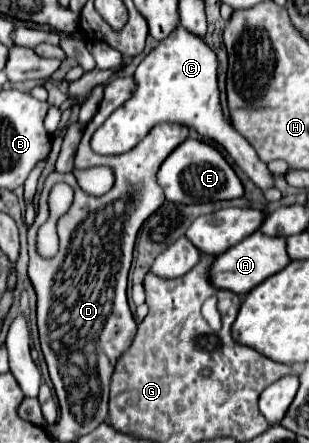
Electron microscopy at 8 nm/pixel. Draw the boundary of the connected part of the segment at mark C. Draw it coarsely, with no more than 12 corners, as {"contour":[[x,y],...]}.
{"contour":[[178,25],[136,69],[136,93],[92,137],[136,147],[156,123],[220,143],[262,189],[274,175],[224,119],[216,53]]}

